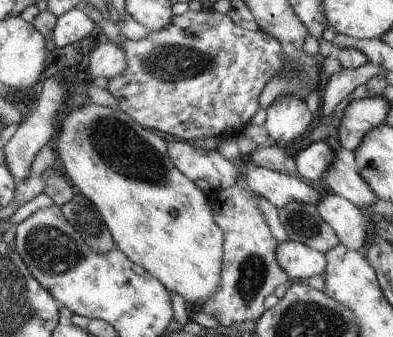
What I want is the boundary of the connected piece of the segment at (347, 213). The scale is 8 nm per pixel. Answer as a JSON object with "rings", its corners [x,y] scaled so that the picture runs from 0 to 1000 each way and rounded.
{"rings":[[[819,570],[819,588],[802,608],[824,659],[850,680],[865,724],[896,742],[926,730],[936,700],[931,632],[850,570]]]}

